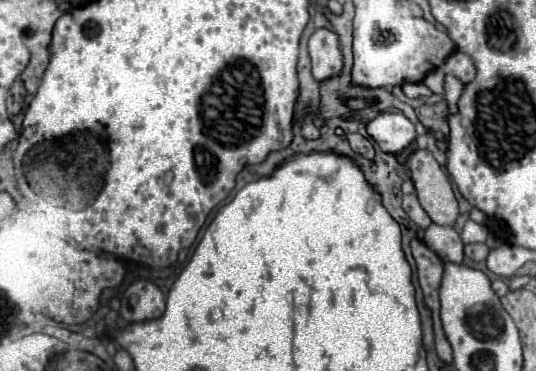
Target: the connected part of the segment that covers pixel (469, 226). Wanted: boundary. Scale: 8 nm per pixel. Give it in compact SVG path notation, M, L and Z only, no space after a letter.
M469 220L469 222L465 224L465 228L463 228L461 238L463 238L465 244L471 244L471 242L485 242L485 240L487 240L487 234L489 234L489 232L487 232L487 226Z

